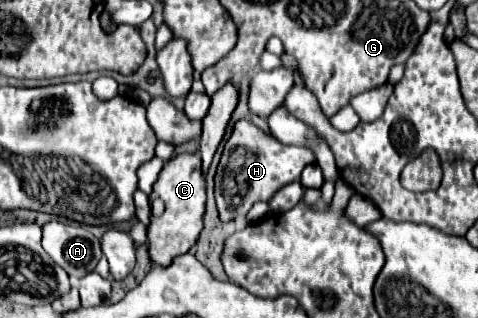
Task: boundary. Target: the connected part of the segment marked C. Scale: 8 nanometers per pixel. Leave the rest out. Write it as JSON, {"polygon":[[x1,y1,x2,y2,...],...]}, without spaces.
{"polygon":[[181,154,169,160,161,170,159,180,153,184,149,202,155,198,163,200,165,212,147,226,149,260,153,266,169,266,177,256,189,252,203,228,201,220,205,212,205,178,201,172,201,160,195,154]]}

